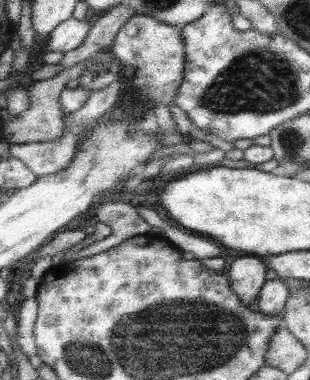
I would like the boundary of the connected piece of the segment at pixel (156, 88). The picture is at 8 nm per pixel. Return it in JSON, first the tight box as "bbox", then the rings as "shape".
{"bbox":[107,16,183,134],"shape":[[[133,16],[120,26],[112,39],[107,51],[120,67],[128,66],[134,70],[132,86],[138,89],[140,95],[156,103],[150,112],[156,117],[156,126],[159,134],[176,134],[176,128],[166,104],[174,102],[176,88],[180,86],[183,75],[183,44],[180,29],[170,27],[154,18],[146,16]]]}

